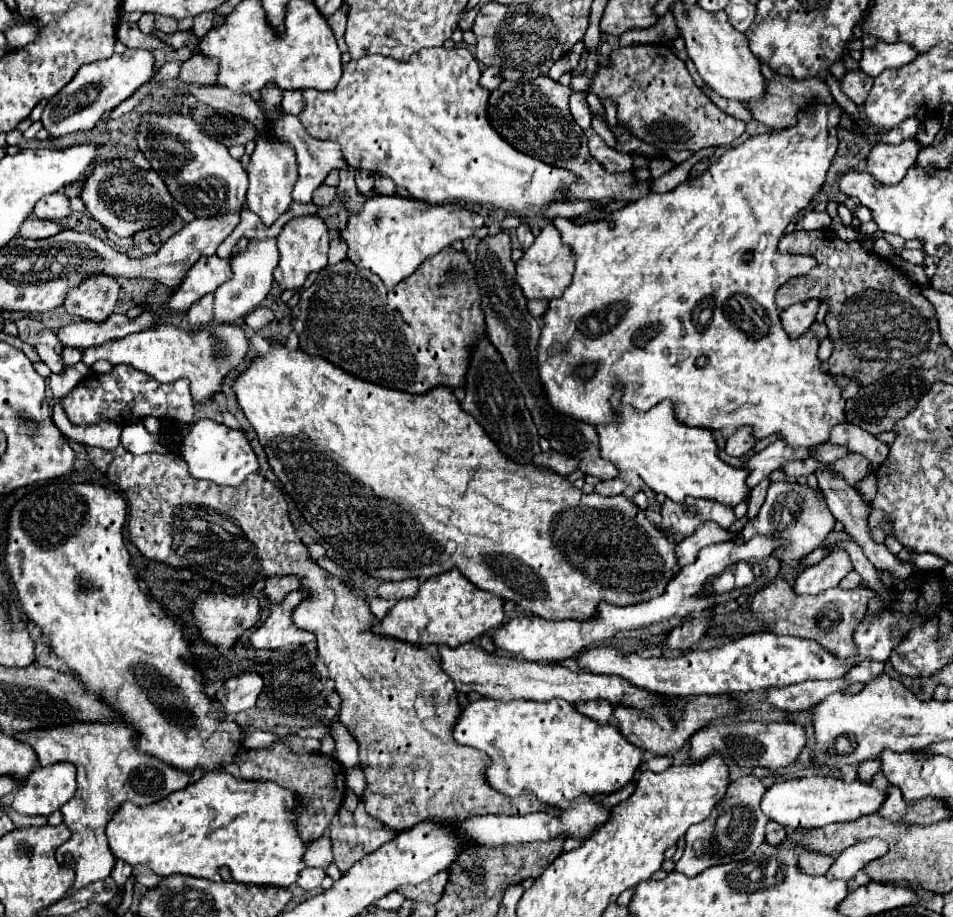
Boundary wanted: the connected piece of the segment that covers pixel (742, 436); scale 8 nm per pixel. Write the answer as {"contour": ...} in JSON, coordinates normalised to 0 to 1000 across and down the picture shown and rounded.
{"contour":[[[775,466],[769,474],[765,474],[761,492],[767,498],[780,498],[782,494],[788,492],[788,487],[792,485],[790,474],[786,474],[786,470],[782,470],[782,466]]]}

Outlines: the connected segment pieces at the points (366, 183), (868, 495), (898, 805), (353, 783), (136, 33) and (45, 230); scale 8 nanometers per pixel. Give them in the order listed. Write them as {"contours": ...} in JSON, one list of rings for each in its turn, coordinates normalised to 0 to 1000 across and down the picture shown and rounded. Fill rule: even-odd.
{"contours":[[[[377,184],[377,186],[373,189],[373,200],[375,200],[375,206],[377,206],[381,213],[385,213],[385,210],[391,206],[391,191]]],[[[912,518],[908,525],[903,525],[897,533],[901,535],[901,540],[903,540],[903,544],[910,549],[910,551],[914,551],[914,546],[916,546],[916,540],[918,540],[918,518]]],[[[933,858],[931,860],[931,871],[924,878],[922,887],[929,889],[929,891],[933,891],[933,893],[937,893],[939,897],[948,897],[948,895],[952,895],[952,889],[956,887],[958,878],[960,876],[950,874],[950,869],[948,869],[948,865],[945,865],[943,858]]],[[[370,836],[370,839],[364,841],[364,858],[368,858],[377,869],[381,867],[381,860],[383,860],[383,847],[381,847],[379,836]]],[[[127,25],[123,29],[123,45],[127,45],[129,49],[133,49],[137,53],[156,53],[156,56],[171,53],[171,56],[182,56],[182,51],[175,49],[173,45],[169,45],[167,40],[148,36],[144,25]]],[[[30,237],[20,250],[20,258],[24,258],[24,261],[49,261],[49,258],[60,256],[62,252],[66,252],[66,248],[56,243],[56,241],[43,241],[43,239]]]]}

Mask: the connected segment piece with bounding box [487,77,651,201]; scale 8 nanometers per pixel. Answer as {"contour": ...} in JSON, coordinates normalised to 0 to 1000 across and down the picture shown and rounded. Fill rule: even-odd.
{"contour":[[[563,84],[557,88],[528,88],[519,99],[513,104],[511,115],[511,128],[517,136],[517,141],[542,165],[566,173],[574,180],[595,184],[605,191],[608,197],[599,202],[601,217],[671,217],[681,213],[681,200],[668,200],[662,189],[635,189],[631,180],[618,169],[614,160],[614,145],[603,134],[597,121],[597,104],[599,97],[576,86],[576,84]]]}

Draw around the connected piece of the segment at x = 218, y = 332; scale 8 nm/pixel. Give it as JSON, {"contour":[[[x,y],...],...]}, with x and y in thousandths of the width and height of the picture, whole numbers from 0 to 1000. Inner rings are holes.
{"contour":[[[224,352],[224,361],[219,357],[211,357],[207,361],[194,361],[182,354],[167,354],[163,359],[146,361],[133,365],[131,370],[123,370],[119,374],[110,374],[106,378],[93,378],[87,385],[87,396],[95,400],[104,391],[112,391],[119,398],[133,396],[146,405],[156,407],[165,415],[186,415],[190,411],[198,413],[198,424],[203,437],[207,442],[215,442],[224,435],[226,429],[232,429],[234,413],[240,405],[251,400],[251,396],[259,389],[261,372],[251,354],[244,352]]]}

